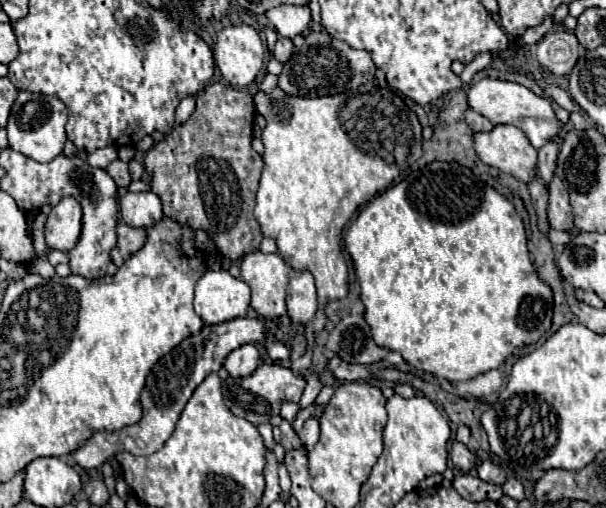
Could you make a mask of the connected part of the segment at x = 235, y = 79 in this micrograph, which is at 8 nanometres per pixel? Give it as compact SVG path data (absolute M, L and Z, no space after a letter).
M249 25L227 27L219 33L213 47L213 59L225 81L233 87L247 87L263 67L263 43Z

